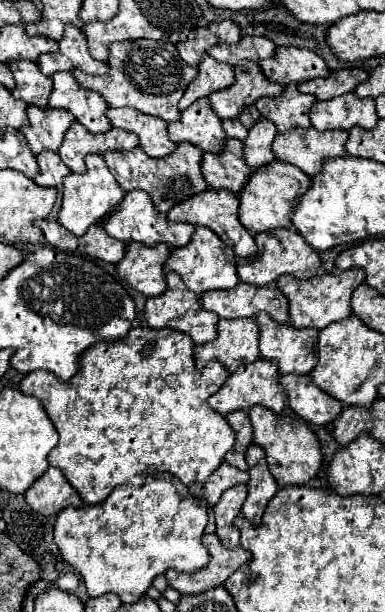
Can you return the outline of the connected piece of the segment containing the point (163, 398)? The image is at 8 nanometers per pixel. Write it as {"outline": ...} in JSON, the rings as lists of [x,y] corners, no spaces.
{"outline":[[[133,327],[125,339],[121,341],[113,341],[113,343],[99,343],[95,347],[91,347],[89,351],[83,353],[81,357],[81,369],[75,377],[71,377],[69,381],[59,381],[53,373],[49,371],[33,371],[29,375],[25,375],[25,379],[21,381],[19,389],[27,395],[35,395],[41,399],[49,419],[53,421],[57,433],[59,433],[59,443],[55,445],[55,449],[49,453],[49,463],[53,467],[59,467],[63,471],[63,475],[67,477],[67,481],[75,487],[75,491],[81,495],[81,499],[89,505],[97,505],[101,501],[105,501],[109,497],[109,493],[119,487],[119,485],[143,485],[143,475],[145,473],[171,473],[173,477],[177,477],[183,485],[191,485],[191,483],[205,483],[207,477],[225,461],[225,453],[229,449],[233,449],[233,429],[229,429],[229,423],[225,421],[223,415],[217,415],[209,405],[207,399],[211,395],[215,395],[221,385],[227,381],[229,371],[217,363],[211,361],[207,367],[203,367],[201,371],[195,367],[195,359],[193,359],[193,341],[181,333],[181,331],[173,331],[173,329],[151,329],[151,327]]]}

